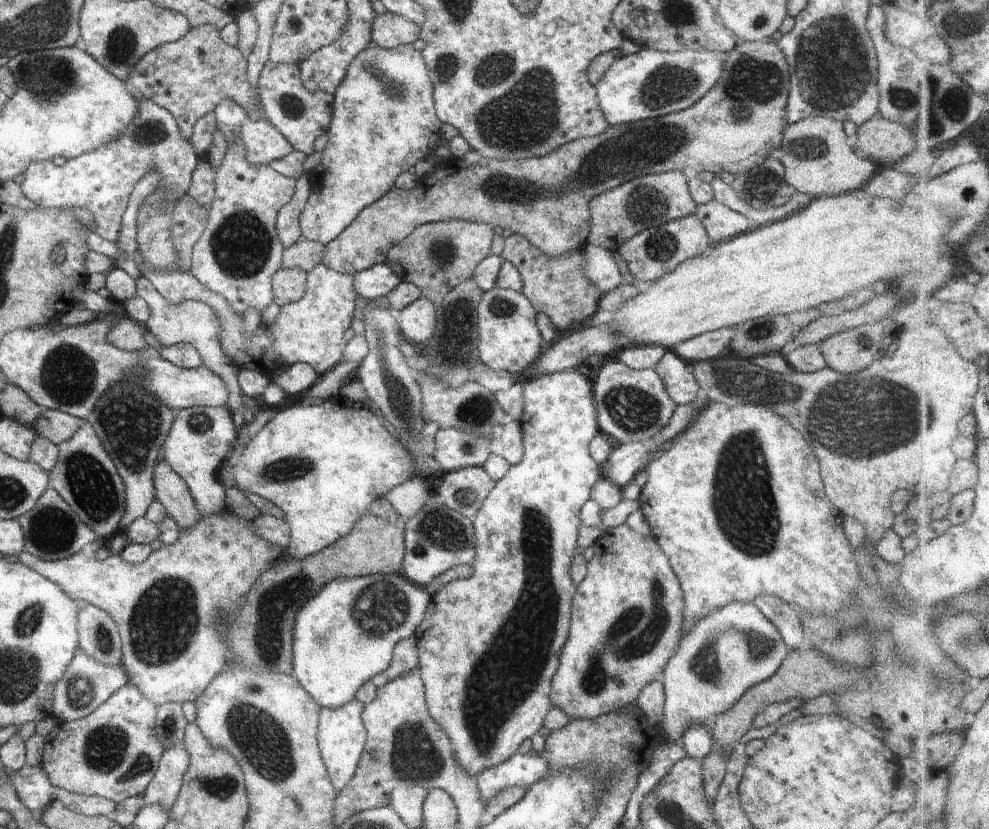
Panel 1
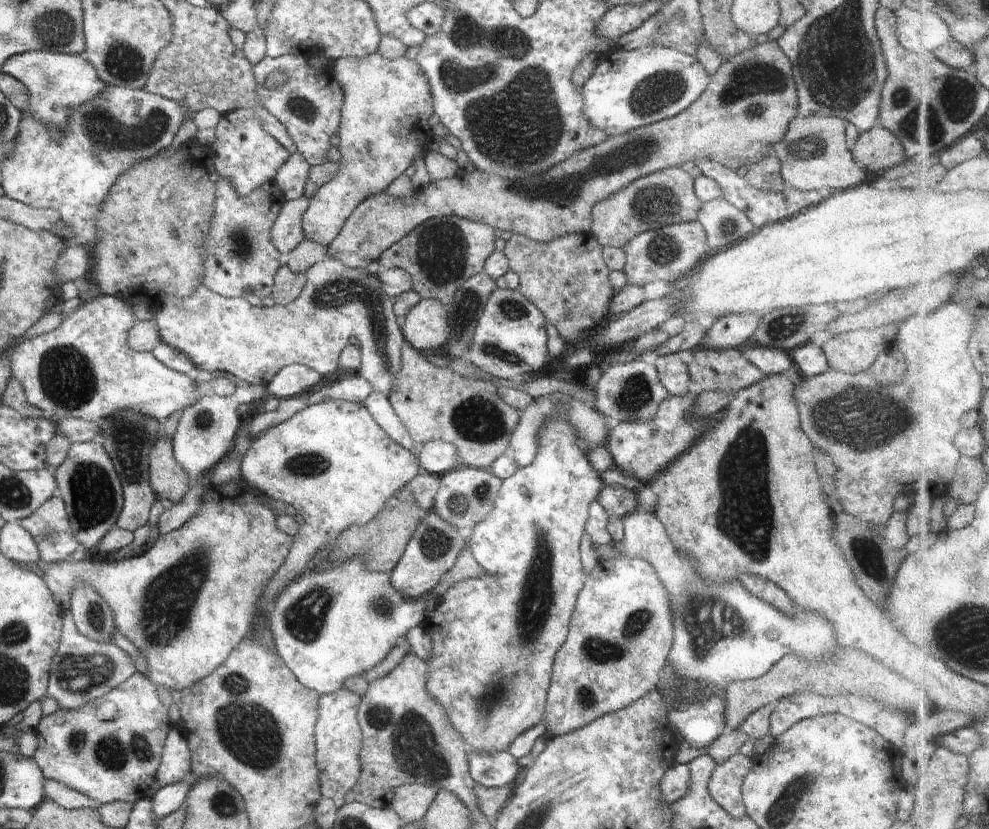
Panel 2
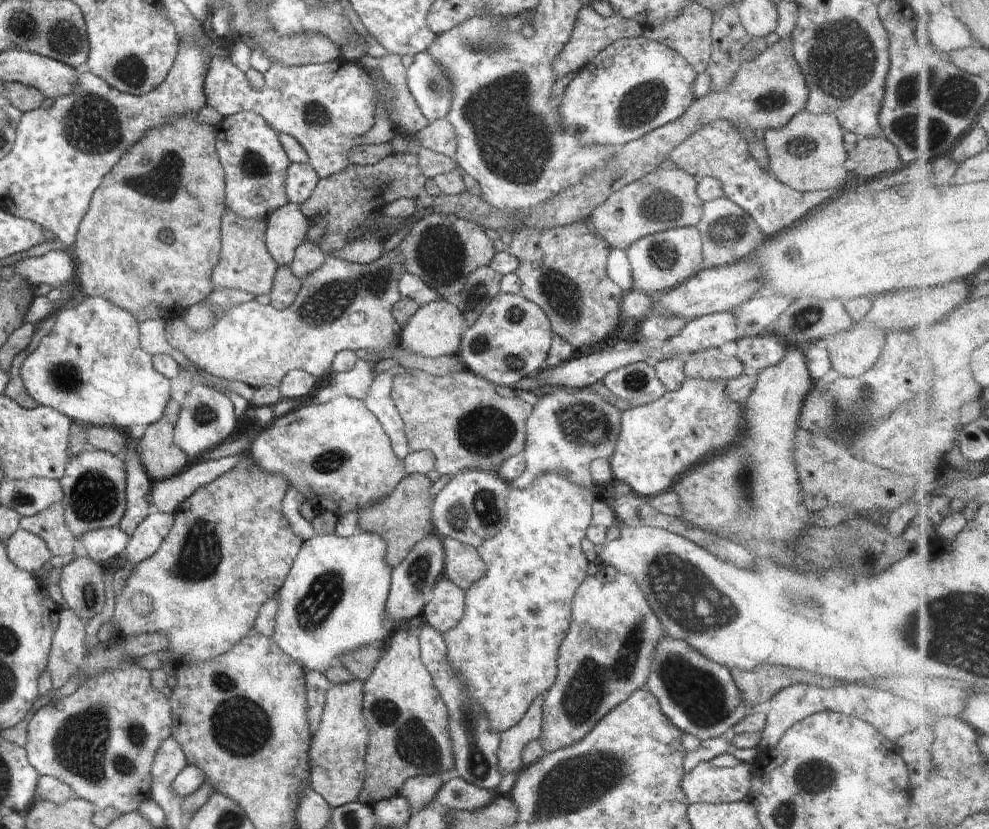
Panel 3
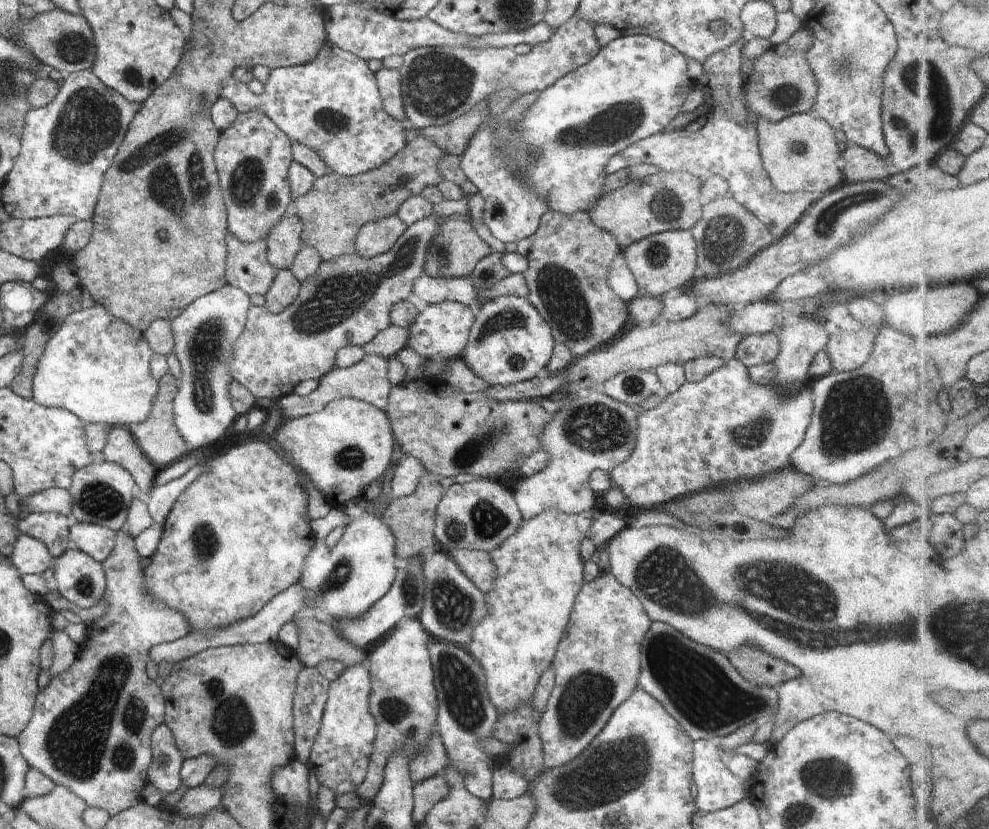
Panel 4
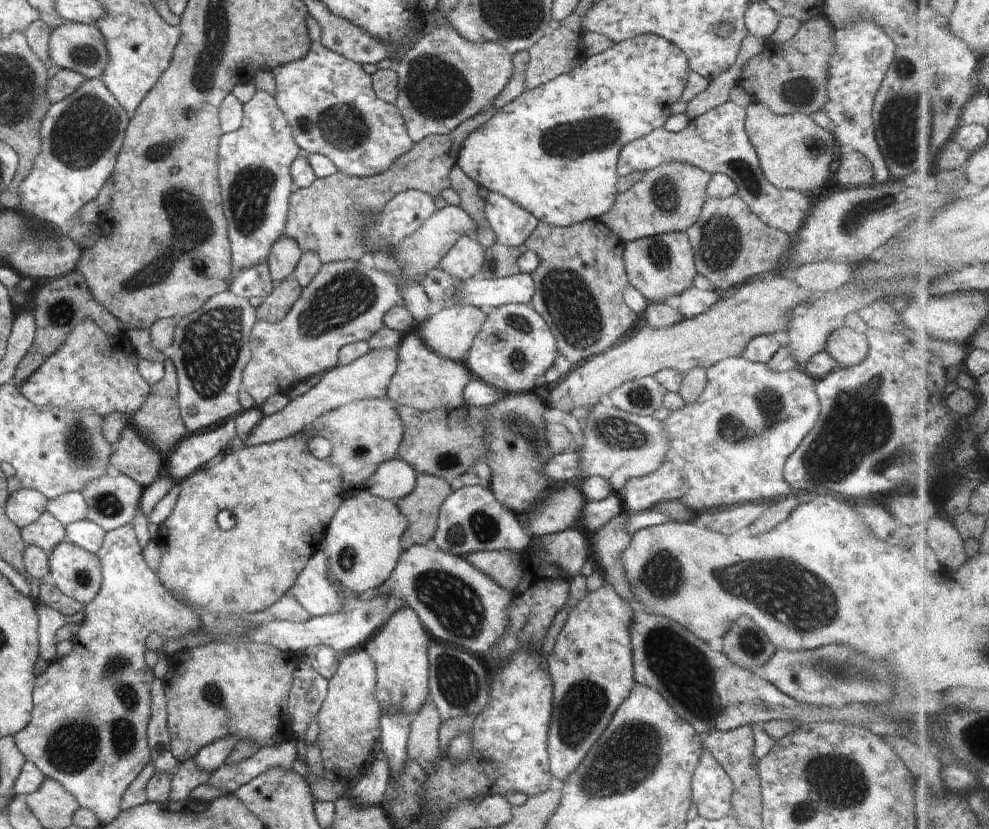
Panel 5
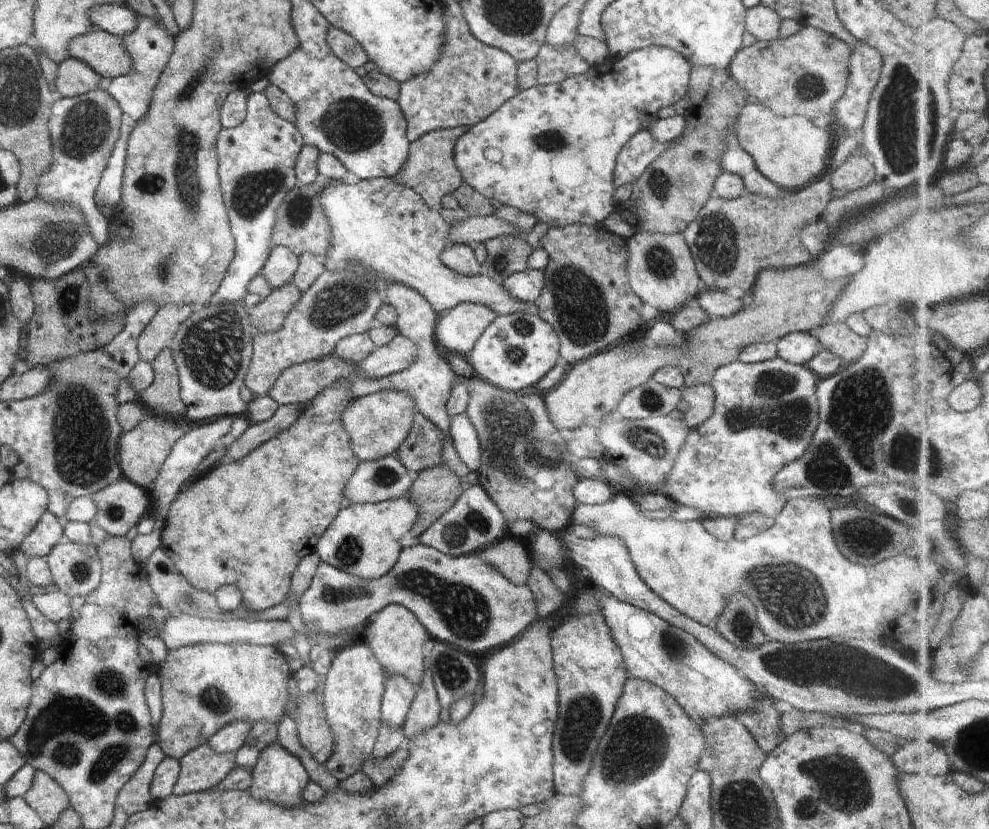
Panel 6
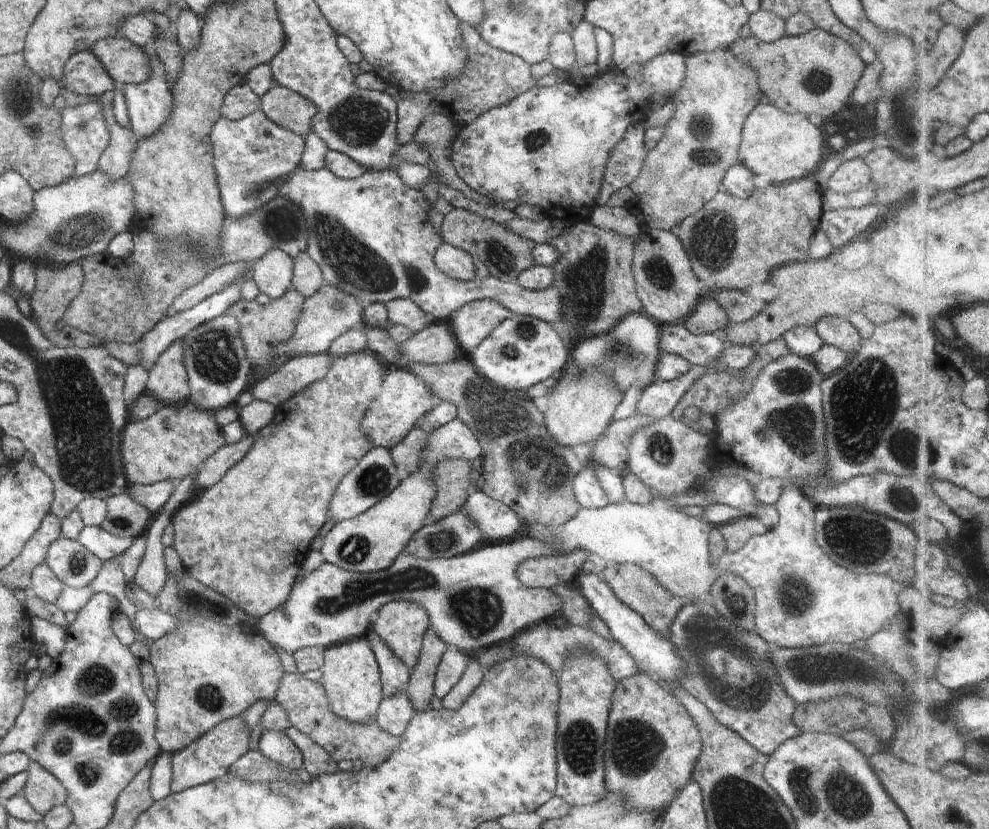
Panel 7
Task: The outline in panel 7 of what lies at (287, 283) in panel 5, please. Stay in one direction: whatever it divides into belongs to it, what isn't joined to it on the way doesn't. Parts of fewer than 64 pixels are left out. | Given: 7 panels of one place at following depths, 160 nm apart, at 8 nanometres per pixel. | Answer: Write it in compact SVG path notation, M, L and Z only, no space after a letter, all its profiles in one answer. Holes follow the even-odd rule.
M292 288L280 298L271 299L267 305L240 299L228 307L225 314L237 318L239 335L241 336L246 356L253 365L271 365L271 352L274 349L274 345L286 342L292 338L304 299L305 297Z

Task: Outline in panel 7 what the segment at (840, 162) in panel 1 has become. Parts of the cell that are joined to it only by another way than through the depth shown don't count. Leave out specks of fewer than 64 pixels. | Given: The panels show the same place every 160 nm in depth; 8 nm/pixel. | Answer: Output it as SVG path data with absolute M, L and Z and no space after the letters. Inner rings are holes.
M758 103L743 122L739 160L755 174L768 174L773 182L813 176L826 153L825 132L812 126L804 114L786 114L772 103Z

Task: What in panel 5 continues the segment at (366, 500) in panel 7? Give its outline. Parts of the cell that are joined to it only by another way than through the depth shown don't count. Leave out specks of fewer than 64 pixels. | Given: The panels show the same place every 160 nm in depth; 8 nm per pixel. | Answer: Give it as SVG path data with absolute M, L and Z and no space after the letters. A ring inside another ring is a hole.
M394 457L381 462L377 471L359 486L359 490L392 501L395 498L409 495L416 486L417 476L418 474L410 463Z

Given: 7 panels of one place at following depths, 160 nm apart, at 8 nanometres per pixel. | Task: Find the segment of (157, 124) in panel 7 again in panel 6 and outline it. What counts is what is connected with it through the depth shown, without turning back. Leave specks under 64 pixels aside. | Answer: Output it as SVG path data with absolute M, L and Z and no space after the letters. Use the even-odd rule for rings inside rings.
M137 14L137 26L132 34L121 38L124 48L128 51L133 62L133 69L124 76L114 77L110 80L110 86L106 88L120 105L122 112L128 114L134 122L140 122L148 114L153 90L159 80L159 76L168 64L170 55L175 45L174 36L159 22Z

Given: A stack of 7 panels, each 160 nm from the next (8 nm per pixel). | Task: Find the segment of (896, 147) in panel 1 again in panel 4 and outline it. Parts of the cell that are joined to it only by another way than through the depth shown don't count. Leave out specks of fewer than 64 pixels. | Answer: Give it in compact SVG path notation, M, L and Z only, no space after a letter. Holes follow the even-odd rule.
M848 145L842 150L841 169L847 183L880 181L888 176L888 159L880 158L872 150Z

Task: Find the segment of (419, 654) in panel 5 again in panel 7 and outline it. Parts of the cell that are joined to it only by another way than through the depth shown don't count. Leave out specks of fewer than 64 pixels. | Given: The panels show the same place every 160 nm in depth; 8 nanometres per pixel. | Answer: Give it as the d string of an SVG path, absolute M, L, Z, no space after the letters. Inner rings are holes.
M390 601L378 611L373 631L411 668L417 663L424 633L431 626L428 613L418 603Z

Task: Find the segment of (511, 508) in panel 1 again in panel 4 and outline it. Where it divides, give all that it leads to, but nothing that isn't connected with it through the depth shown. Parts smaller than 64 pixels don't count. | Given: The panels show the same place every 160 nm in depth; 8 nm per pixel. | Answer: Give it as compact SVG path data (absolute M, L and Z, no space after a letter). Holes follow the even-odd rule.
M546 508L534 518L520 520L518 532L508 536L496 550L488 552L497 566L497 578L492 590L484 593L488 616L474 630L472 642L466 650L480 663L487 680L490 702L498 713L519 707L533 698L540 675L552 664L564 630L576 603L576 596L585 584L584 560L580 556L580 542L589 536L594 511L566 514L558 508Z

